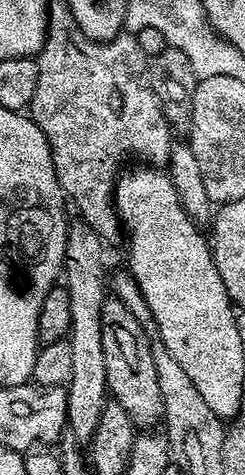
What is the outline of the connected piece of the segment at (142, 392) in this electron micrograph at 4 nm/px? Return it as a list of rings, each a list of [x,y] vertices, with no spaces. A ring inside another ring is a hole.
[[[114,296],[105,297],[102,304],[102,353],[106,355],[106,384],[108,385],[108,393],[111,401],[118,403],[126,416],[130,416],[133,426],[137,428],[156,428],[161,425],[164,417],[164,401],[162,400],[162,391],[158,389],[158,372],[154,368],[154,342],[148,339],[145,323],[140,322],[134,316],[134,312],[130,312],[130,308],[126,308],[126,304],[122,304],[122,300],[118,300]]]

